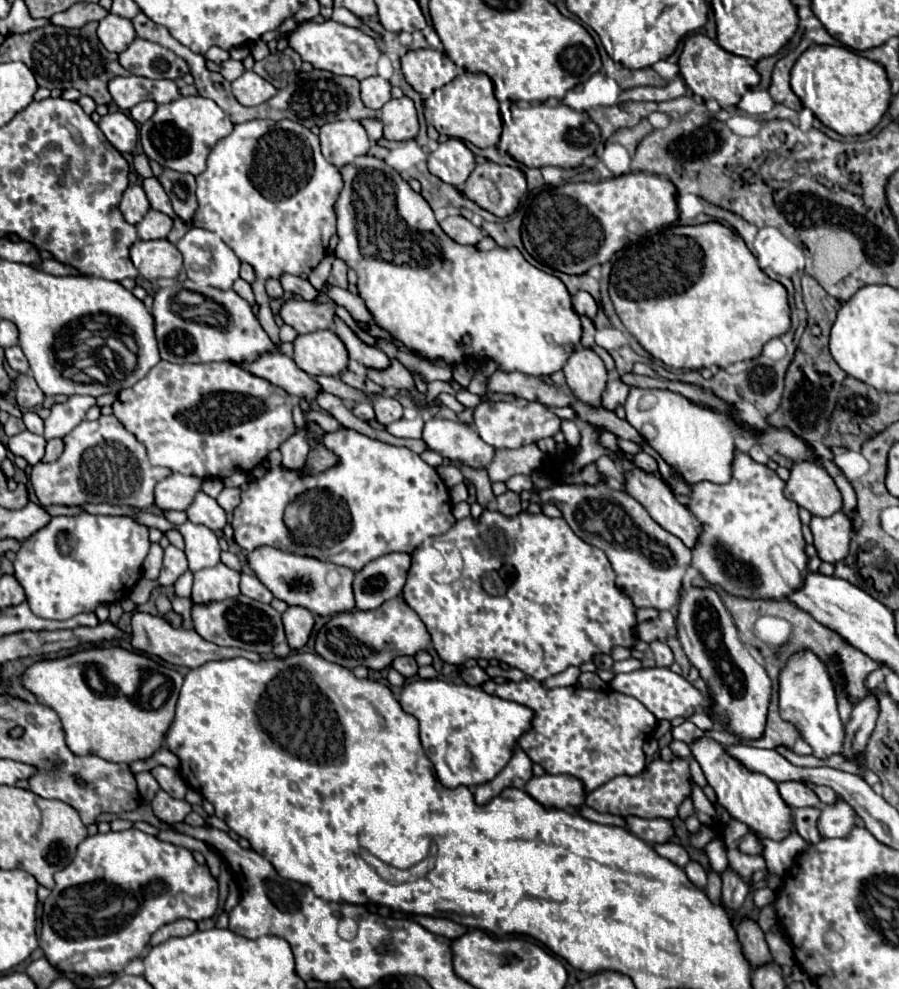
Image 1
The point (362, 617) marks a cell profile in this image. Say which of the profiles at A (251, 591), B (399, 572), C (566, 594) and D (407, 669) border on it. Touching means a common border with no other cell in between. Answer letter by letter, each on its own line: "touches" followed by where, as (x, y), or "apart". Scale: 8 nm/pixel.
A: apart
B: touches (378, 606)
C: touches (419, 618)
D: touches (399, 655)

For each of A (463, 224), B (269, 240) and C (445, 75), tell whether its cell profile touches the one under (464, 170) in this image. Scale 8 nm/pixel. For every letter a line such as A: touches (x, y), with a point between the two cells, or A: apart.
A: apart
B: apart
C: apart

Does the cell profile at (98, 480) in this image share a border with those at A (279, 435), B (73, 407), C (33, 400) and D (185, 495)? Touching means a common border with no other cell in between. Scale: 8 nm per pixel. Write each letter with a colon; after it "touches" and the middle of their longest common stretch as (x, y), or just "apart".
A: touches (142, 443)
B: touches (73, 428)
C: apart
D: touches (155, 487)

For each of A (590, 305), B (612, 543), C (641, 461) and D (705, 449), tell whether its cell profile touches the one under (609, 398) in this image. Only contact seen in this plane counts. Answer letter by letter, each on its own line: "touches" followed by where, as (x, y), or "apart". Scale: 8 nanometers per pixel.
A: apart
B: apart
C: apart
D: touches (627, 396)

